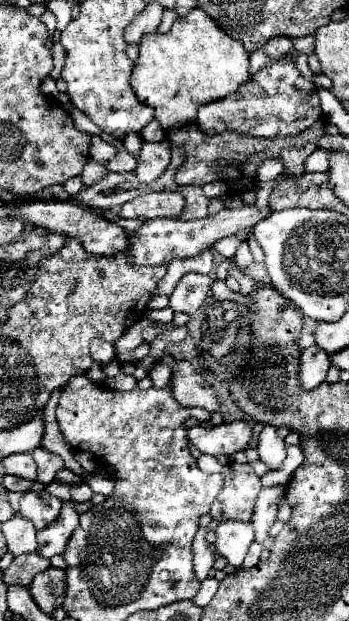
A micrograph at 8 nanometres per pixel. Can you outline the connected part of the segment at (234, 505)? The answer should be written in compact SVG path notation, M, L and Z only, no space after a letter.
M228 463L222 469L224 473L224 487L220 495L214 499L210 517L216 521L224 519L238 519L250 521L258 491L262 489L260 477L254 473L252 465L238 465Z

